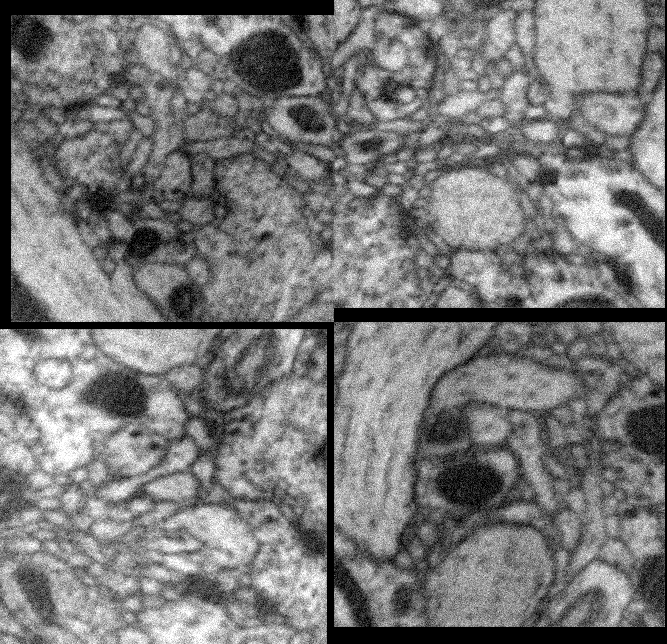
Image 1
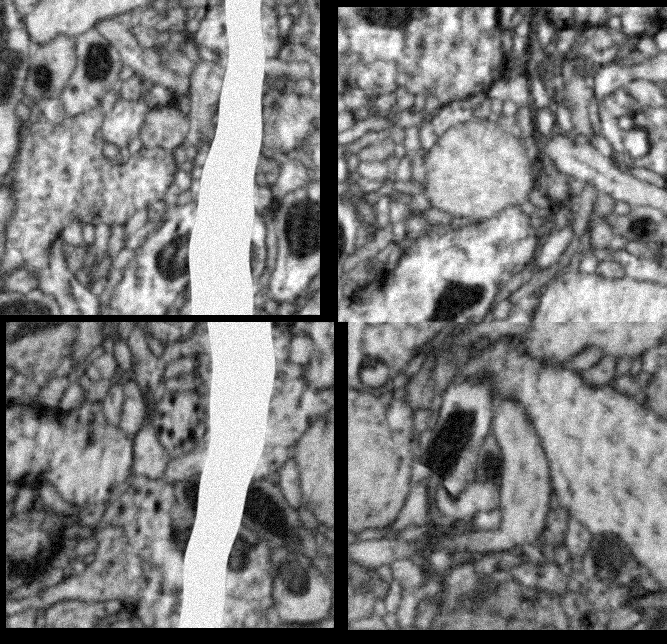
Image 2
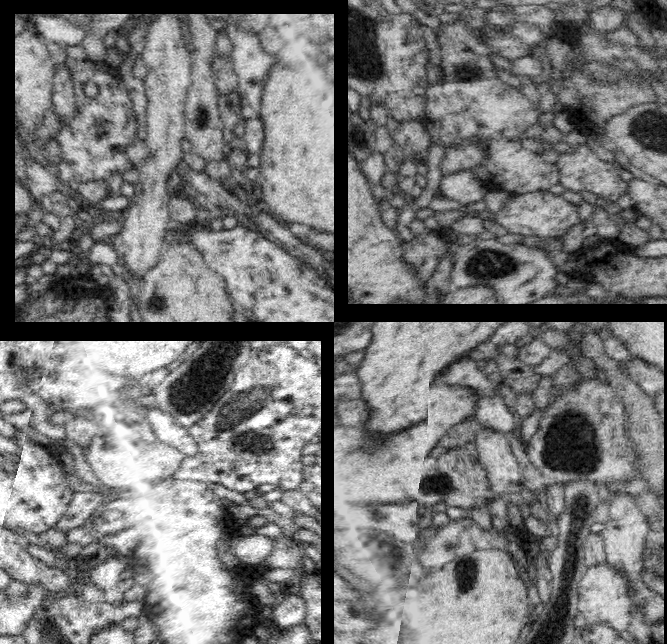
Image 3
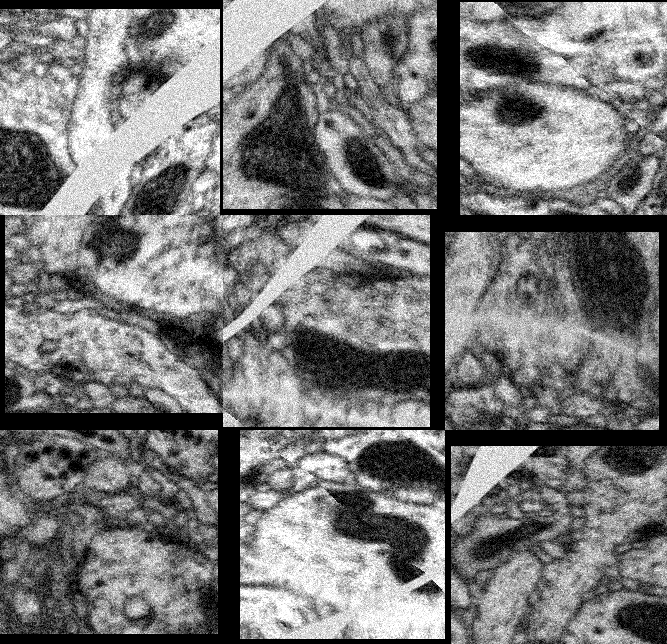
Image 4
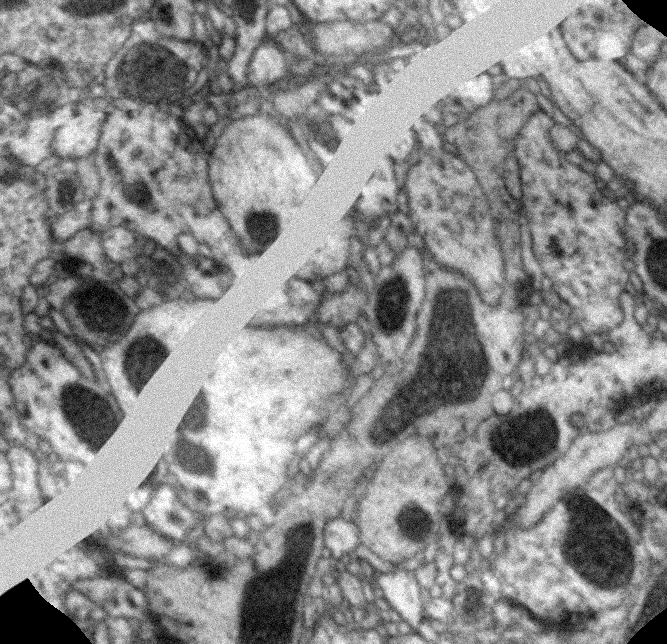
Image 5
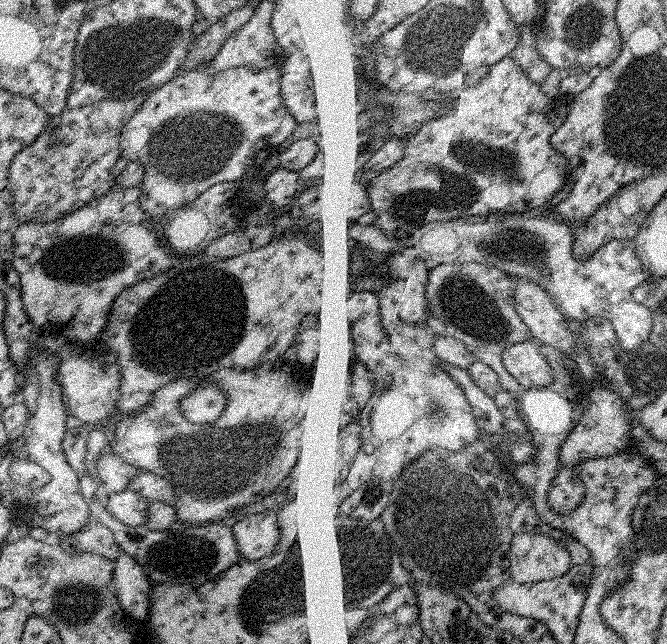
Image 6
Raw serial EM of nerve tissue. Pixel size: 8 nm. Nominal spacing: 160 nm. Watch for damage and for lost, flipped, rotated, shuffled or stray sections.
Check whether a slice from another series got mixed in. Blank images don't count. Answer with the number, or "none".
6

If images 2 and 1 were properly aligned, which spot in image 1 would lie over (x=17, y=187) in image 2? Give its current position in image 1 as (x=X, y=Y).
(x=285, y=297)

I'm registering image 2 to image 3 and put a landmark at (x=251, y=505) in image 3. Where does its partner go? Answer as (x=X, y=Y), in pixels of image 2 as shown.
(x=76, y=538)

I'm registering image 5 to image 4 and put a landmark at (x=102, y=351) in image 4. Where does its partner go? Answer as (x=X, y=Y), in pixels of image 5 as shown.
(x=559, y=216)

